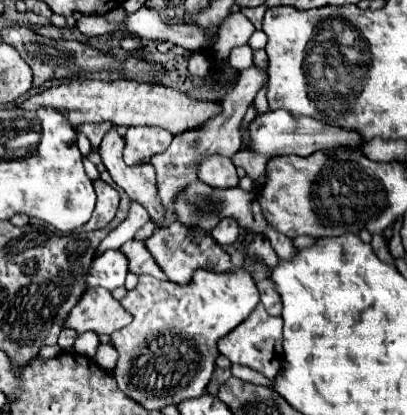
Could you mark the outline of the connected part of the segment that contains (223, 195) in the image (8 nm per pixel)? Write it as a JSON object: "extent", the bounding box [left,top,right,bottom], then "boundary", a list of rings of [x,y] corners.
{"extent":[173,181,295,259],"boundary":[[[195,181],[193,185],[185,187],[185,191],[181,191],[181,195],[177,195],[177,199],[173,199],[173,211],[175,211],[177,221],[181,221],[181,225],[191,227],[191,229],[203,229],[205,233],[211,233],[213,227],[221,219],[233,219],[233,221],[237,221],[239,227],[269,237],[269,241],[275,247],[275,253],[279,255],[279,259],[293,259],[295,247],[293,247],[291,239],[281,235],[279,231],[273,231],[273,227],[267,227],[265,217],[259,209],[259,203],[257,203],[257,195],[253,191],[243,191],[241,187],[217,189],[217,187],[211,187],[203,181]]]}

